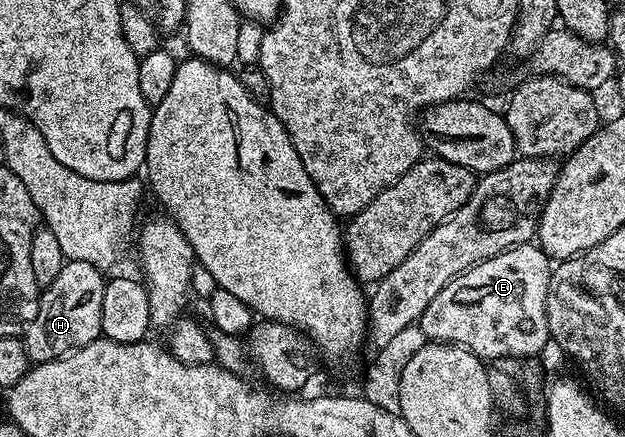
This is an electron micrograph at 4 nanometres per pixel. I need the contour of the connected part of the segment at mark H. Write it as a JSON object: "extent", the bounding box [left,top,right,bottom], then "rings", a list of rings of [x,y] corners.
{"extent":[23,261,106,364],"rings":[[[86,261],[65,262],[62,273],[54,277],[52,283],[43,288],[38,305],[38,313],[34,321],[30,321],[23,332],[24,348],[28,351],[28,358],[33,364],[48,363],[51,359],[60,359],[64,355],[71,355],[79,347],[90,345],[102,335],[102,293],[106,282],[105,272],[99,271],[94,265]]]}

